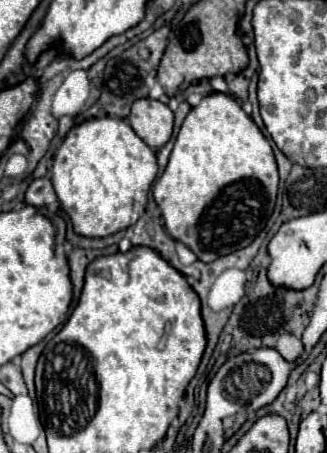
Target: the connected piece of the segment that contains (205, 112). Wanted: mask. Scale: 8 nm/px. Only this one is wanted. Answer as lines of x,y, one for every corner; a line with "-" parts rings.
208,94
184,118
170,154
170,162
160,180
156,180
152,192
170,236
186,244
198,256
198,260
212,262
248,246
266,226
278,192
278,168
272,146
232,94

